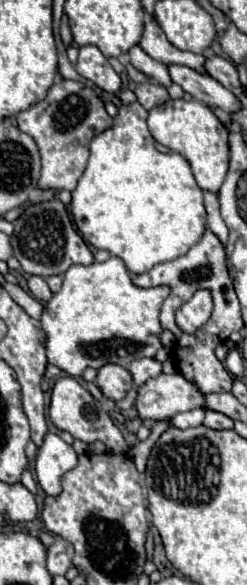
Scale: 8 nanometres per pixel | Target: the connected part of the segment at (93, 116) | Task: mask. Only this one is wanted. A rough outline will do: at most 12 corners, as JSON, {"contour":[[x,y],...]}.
{"contour":[[67,79],[21,111],[41,153],[37,187],[73,191],[91,139],[101,97]]}

